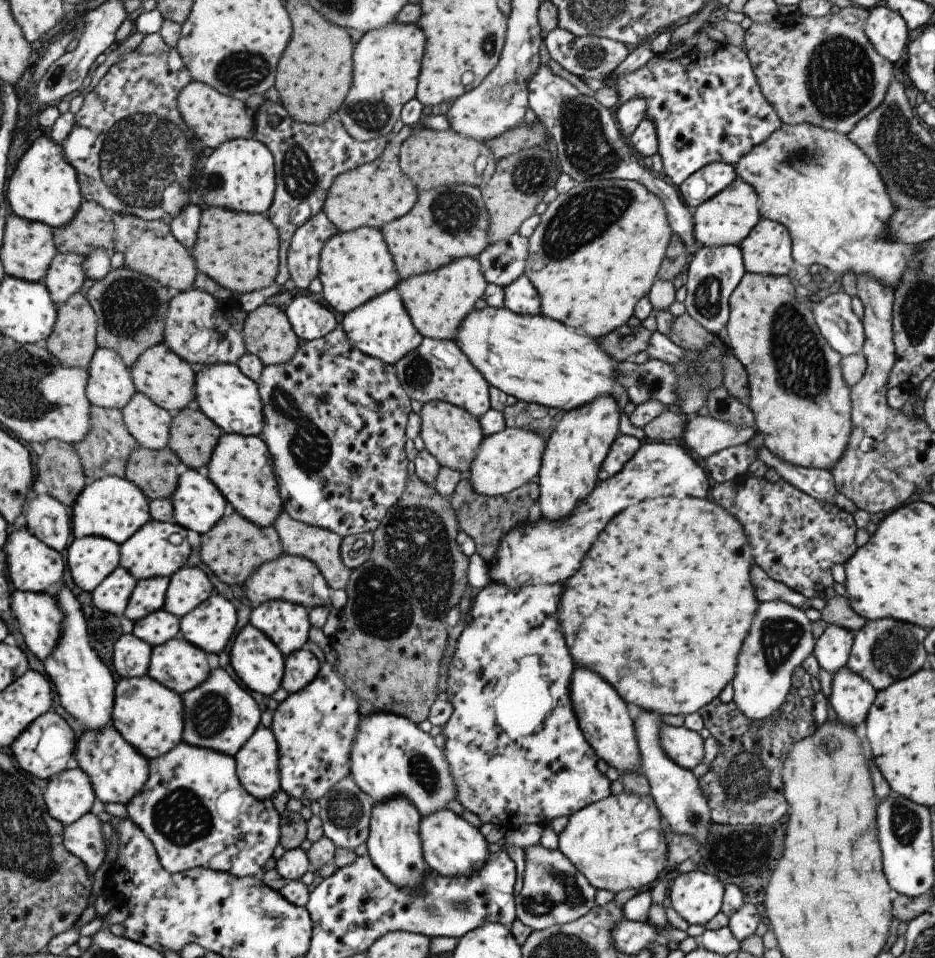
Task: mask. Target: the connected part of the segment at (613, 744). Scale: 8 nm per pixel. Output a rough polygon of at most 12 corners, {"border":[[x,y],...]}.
{"border":[[573,669],[570,699],[601,760],[639,772],[626,702],[600,676]]}

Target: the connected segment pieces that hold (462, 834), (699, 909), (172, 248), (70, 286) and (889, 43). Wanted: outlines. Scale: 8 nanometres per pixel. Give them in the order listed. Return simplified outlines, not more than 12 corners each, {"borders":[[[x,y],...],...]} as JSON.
{"borders":[[[445,808],[420,817],[427,868],[446,877],[482,868],[479,829]],[[701,871],[681,873],[670,906],[687,924],[720,911],[724,886]],[[113,212],[123,267],[173,292],[193,287],[189,250],[167,222]],[[57,253],[41,282],[62,305],[85,279],[84,256]],[[885,4],[871,7],[863,32],[875,52],[894,65],[908,28]]]}

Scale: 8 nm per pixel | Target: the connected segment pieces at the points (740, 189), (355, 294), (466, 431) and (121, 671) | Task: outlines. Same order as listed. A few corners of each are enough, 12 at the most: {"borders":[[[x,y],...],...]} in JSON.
{"borders":[[[735,177],[692,209],[702,247],[737,245],[761,219]],[[339,231],[318,256],[321,298],[345,314],[399,280],[381,231]],[[426,402],[418,435],[441,467],[465,476],[483,438],[478,419]],[[133,633],[113,644],[121,677],[147,674],[152,647]]]}

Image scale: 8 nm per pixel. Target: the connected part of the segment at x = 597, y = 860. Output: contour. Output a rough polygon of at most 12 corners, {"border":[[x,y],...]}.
{"border":[[626,791],[568,817],[557,849],[598,891],[668,870],[660,812]]}

